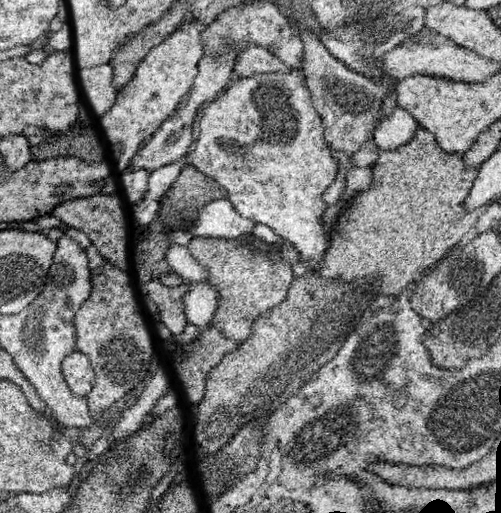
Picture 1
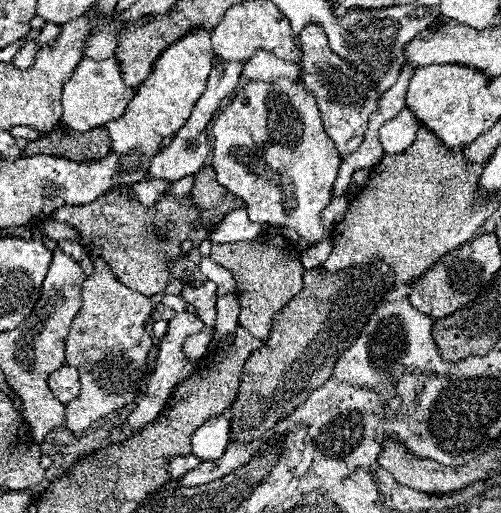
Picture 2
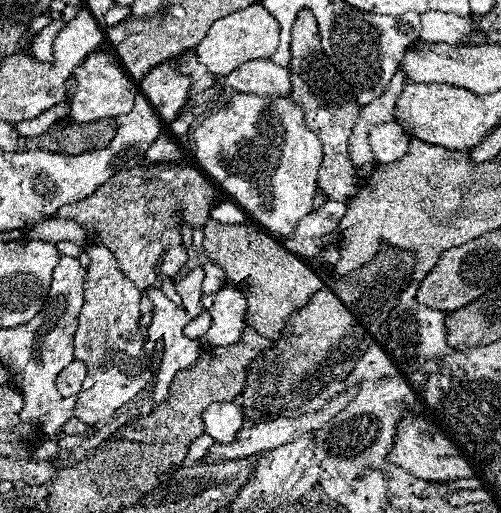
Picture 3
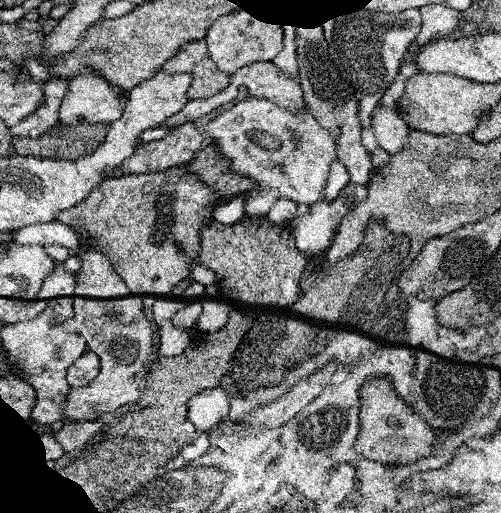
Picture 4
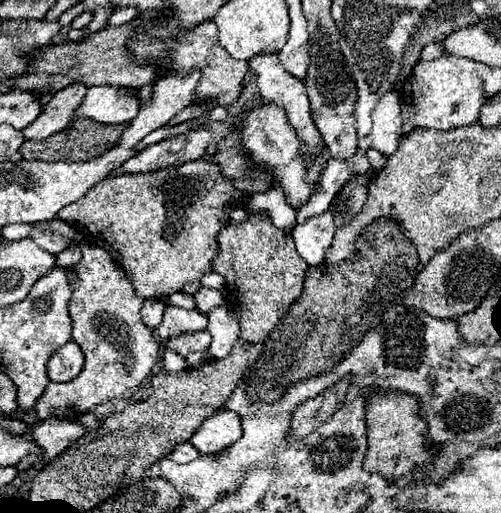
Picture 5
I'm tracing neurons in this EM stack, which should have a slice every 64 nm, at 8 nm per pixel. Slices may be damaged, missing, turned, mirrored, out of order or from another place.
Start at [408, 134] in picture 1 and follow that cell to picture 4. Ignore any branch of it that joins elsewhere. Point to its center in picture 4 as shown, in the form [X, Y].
[391, 129]

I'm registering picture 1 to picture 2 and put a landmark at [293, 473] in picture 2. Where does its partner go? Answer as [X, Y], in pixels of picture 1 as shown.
[256, 482]

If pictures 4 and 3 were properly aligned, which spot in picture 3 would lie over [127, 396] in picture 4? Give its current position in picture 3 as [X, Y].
[128, 394]

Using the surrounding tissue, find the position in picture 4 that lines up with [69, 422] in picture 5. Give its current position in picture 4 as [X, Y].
[89, 423]

